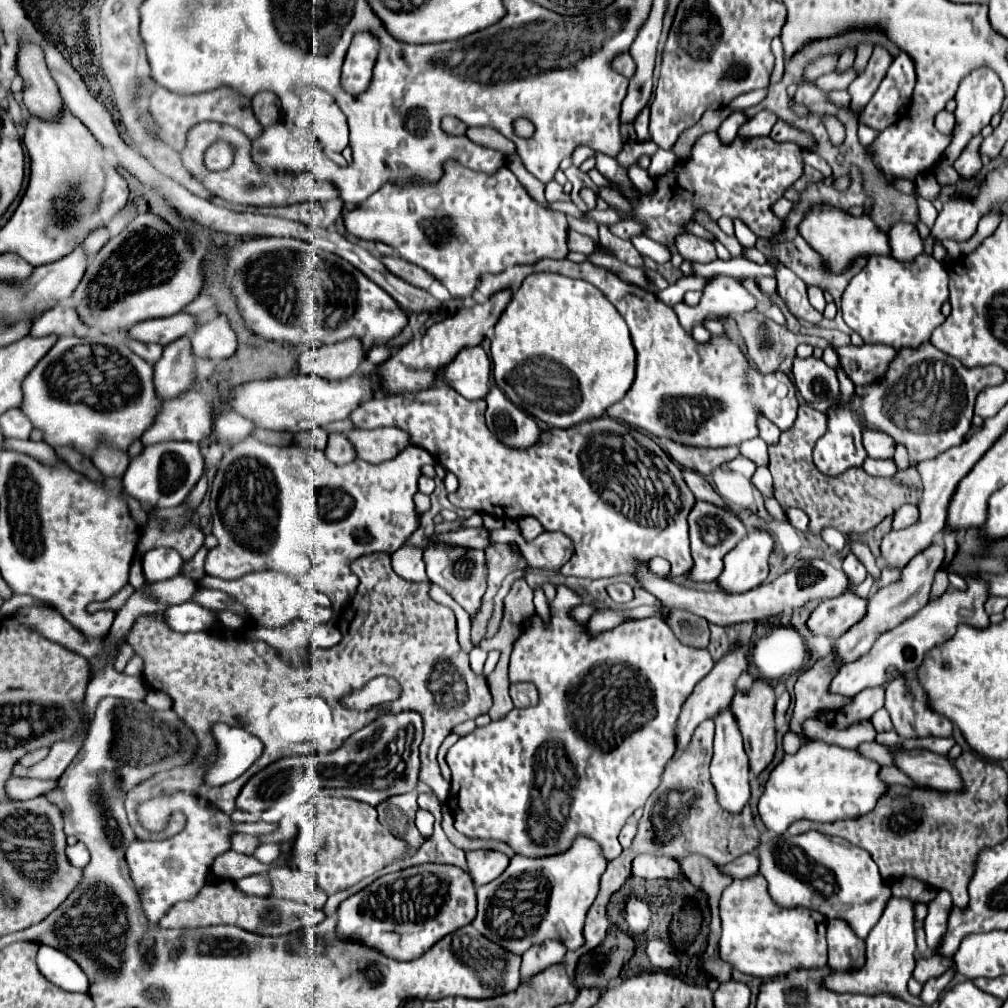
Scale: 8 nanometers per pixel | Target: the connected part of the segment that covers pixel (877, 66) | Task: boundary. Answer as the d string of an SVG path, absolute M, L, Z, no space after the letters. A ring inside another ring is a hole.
M877 44L865 72L859 74L849 86L851 110L861 110L873 98L873 94L875 94L879 82L883 80L887 68L891 66L891 62L893 62L893 56L883 46Z

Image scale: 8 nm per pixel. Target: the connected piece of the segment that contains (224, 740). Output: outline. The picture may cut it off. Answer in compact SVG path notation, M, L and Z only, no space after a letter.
M215 724L213 736L217 740L219 758L215 766L205 774L205 782L211 786L223 786L239 778L263 752L261 740L243 728Z

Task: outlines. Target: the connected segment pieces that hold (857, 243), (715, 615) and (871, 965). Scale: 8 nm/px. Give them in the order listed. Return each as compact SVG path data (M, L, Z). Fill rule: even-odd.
M819 202L813 204L809 208L809 212L805 214L805 218L799 224L799 234L803 236L803 240L817 250L825 260L827 266L831 268L831 272L841 272L849 266L849 262L853 262L859 256L865 254L889 254L889 238L885 232L881 232L871 218L867 216L851 216L849 212L835 208L827 202Z
M821 558L799 560L799 562L793 564L791 570L781 574L777 580L761 584L755 590L747 592L747 594L727 594L723 590L703 592L703 590L685 588L685 586L679 586L679 584L671 582L669 578L653 574L649 570L647 562L639 562L633 576L639 580L643 590L653 594L669 610L687 610L687 612L691 612L695 616L701 616L707 622L713 622L713 624L719 624L719 626L769 620L771 616L777 616L777 614L781 614L785 610L801 608L801 606L805 606L805 604L809 604L813 600L821 602L821 600L827 600L827 598L837 598L837 596L845 594L847 590L851 590L851 582L849 582L847 574L843 570L837 570L831 564L823 562Z
M891 896L879 922L873 926L871 934L867 936L867 962L863 970L855 970L851 974L831 974L823 976L821 986L831 992L857 992L857 994L877 994L889 992L897 994L901 1000L911 1002L916 1006L925 1005L919 997L907 992L907 980L915 968L915 910L909 898L895 898Z

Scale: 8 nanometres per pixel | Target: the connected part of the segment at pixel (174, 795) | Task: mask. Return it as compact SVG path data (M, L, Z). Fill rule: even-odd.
M171 792L155 800L169 802L169 808L179 808L187 816L187 826L173 838L161 842L133 840L131 846L127 848L127 864L149 922L159 922L175 902L191 900L195 898L195 894L199 894L199 890L205 886L205 876L211 870L213 860L231 848L233 834L267 836L277 830L277 824L267 822L253 822L253 824L233 822L229 814L219 810L215 804L211 806L211 802L191 792Z

